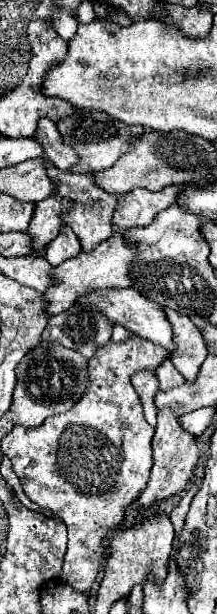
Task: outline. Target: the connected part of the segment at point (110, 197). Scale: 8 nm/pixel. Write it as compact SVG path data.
M51 166L51 180L55 180L55 188L59 188L59 192L55 192L55 196L67 196L67 200L71 200L75 204L75 208L71 208L71 212L67 212L67 216L63 216L63 220L67 220L67 226L73 228L73 232L79 236L81 248L85 252L91 252L99 242L103 242L105 238L111 238L111 234L113 234L111 218L113 218L113 210L117 208L119 196L103 192L99 186L93 184L89 174L59 172L59 168Z

